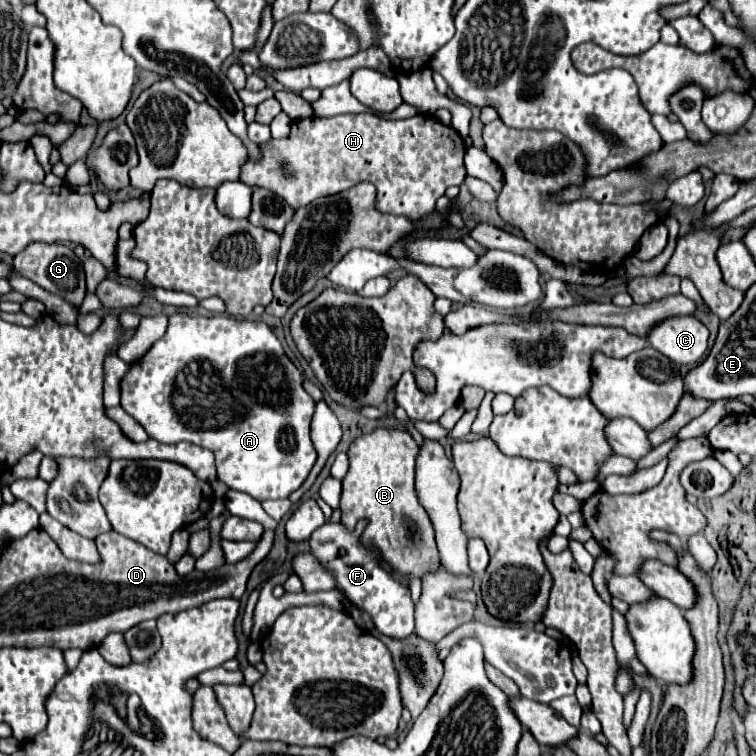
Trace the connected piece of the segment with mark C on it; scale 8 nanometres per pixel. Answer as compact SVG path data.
M672 317L652 329L650 345L676 365L698 365L708 349L708 329L694 317Z

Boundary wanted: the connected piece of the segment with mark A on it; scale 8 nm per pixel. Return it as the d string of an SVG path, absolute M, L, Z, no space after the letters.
M170 315L170 323L166 329L166 335L150 347L150 351L138 359L136 363L132 363L130 371L126 373L126 377L122 379L122 401L120 405L124 407L126 413L130 413L144 429L146 433L160 441L160 443L178 443L178 441L190 441L196 443L200 447L210 449L216 455L216 469L218 469L218 479L224 481L230 489L236 491L244 491L250 497L258 499L258 501L266 501L266 499L286 499L292 491L296 491L304 479L308 477L312 465L316 463L316 449L310 441L310 421L316 409L316 401L308 395L308 391L304 389L304 377L302 371L288 359L288 355L284 353L280 341L276 339L276 335L270 331L270 327L262 321L238 321L238 319L230 319L230 315L214 315L214 317L190 317L190 315Z

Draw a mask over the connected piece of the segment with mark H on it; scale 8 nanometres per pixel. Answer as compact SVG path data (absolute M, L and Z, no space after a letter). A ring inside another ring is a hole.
M346 113L334 117L300 119L292 123L292 133L288 139L272 139L272 143L262 145L262 153L262 161L254 163L252 159L248 159L248 163L244 163L240 181L246 185L258 185L276 191L276 195L284 197L284 201L294 209L304 207L318 197L346 191L358 181L370 181L376 185L376 207L382 213L420 219L434 209L436 199L444 195L450 185L462 185L466 177L466 147L462 137L452 127L426 113L418 113L408 119L384 119L374 113ZM282 169L290 171L292 175L286 177Z

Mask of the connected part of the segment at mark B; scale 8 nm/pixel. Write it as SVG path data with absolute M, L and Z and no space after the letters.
M376 427L374 431L360 435L352 441L348 457L350 469L342 479L342 521L346 527L354 527L362 517L368 519L364 531L364 543L382 551L384 559L400 573L414 573L422 577L424 571L436 569L438 551L434 541L434 529L426 509L418 501L414 487L414 463L418 443L404 429Z

